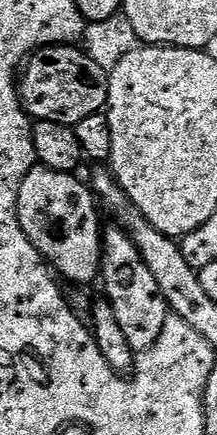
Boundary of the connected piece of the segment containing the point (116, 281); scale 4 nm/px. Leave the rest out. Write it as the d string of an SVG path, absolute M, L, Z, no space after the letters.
M117 225L107 226L102 232L100 283L106 286L105 298L110 300L120 330L135 353L156 345L164 329L168 308L160 293L160 285L156 285L148 265L144 263L144 257L140 255L140 249L131 241L130 234Z

